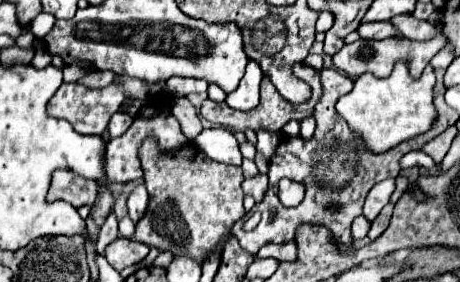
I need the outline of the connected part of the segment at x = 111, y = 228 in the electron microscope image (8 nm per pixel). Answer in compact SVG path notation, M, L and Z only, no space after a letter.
M111 213L109 217L107 217L107 221L105 221L105 225L101 227L101 231L99 231L99 239L97 239L97 253L99 255L105 255L105 249L107 249L107 245L111 245L115 239L119 237L119 229L117 229L117 217Z

